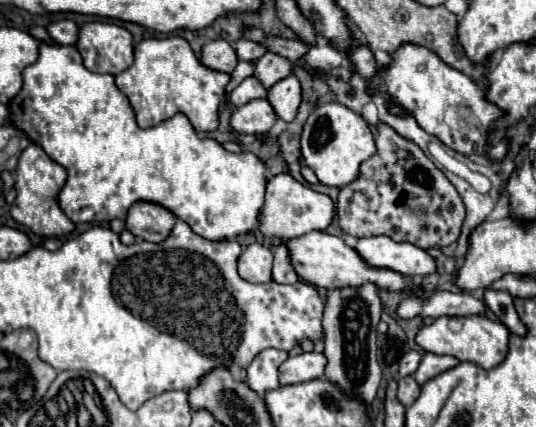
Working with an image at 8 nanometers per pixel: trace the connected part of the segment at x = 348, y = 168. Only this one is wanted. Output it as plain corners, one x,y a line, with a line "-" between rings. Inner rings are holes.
329,102
319,106
305,122
301,134
301,154
305,164
317,174
319,182
325,186
343,188
355,178
359,178
359,166
369,156
377,152
373,132
367,122
339,102

